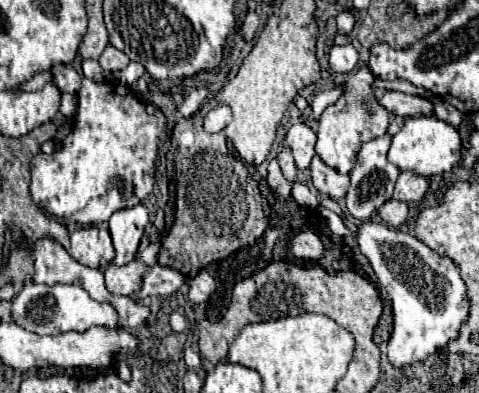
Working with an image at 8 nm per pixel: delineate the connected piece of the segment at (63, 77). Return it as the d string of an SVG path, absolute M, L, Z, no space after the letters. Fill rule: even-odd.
M55 65L51 67L51 75L53 75L53 83L67 93L77 93L81 87L81 77L79 73L71 67L71 65Z

